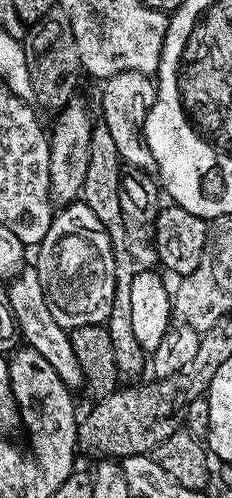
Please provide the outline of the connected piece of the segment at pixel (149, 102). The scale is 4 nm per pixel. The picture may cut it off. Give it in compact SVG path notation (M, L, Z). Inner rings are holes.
M132 70L117 72L112 78L102 83L103 95L99 98L103 116L102 125L112 133L118 154L122 156L127 166L141 168L149 173L156 171L156 161L153 159L153 152L149 149L146 138L143 137L143 130L148 112L155 103L155 84L156 79L150 74Z

